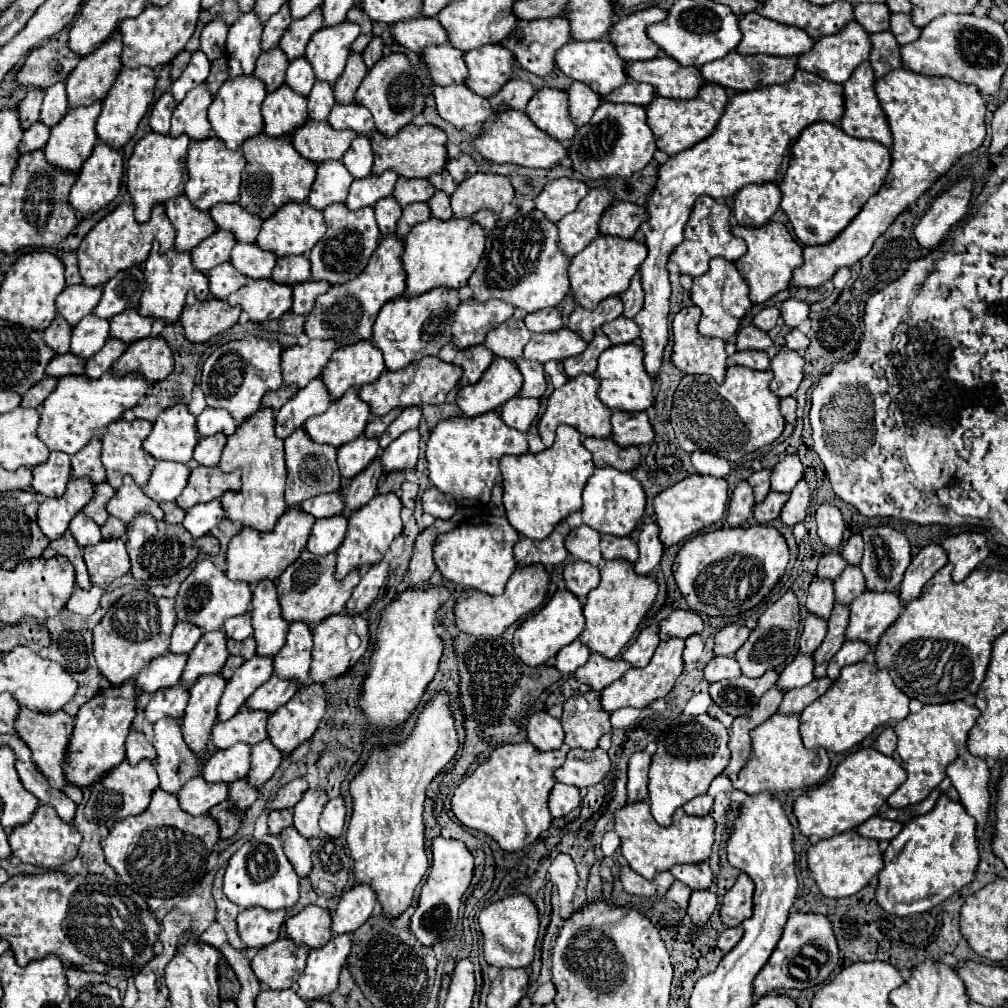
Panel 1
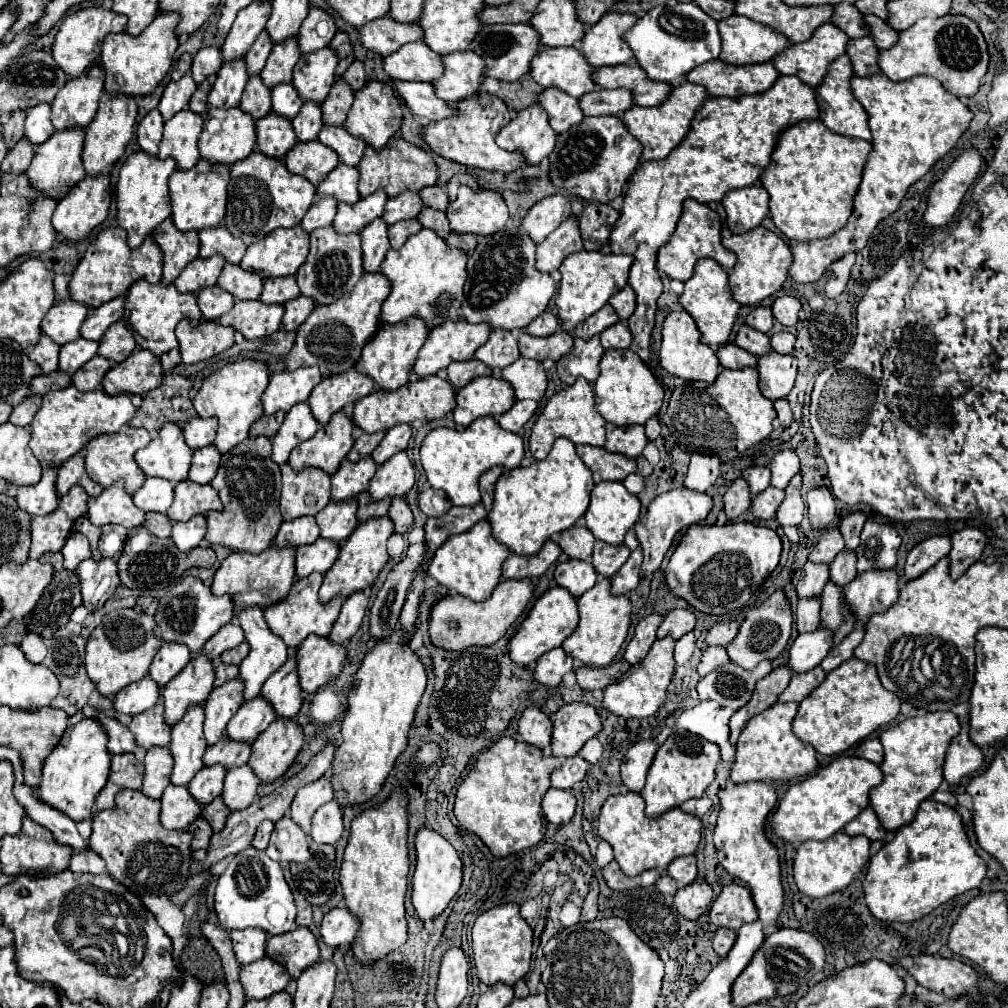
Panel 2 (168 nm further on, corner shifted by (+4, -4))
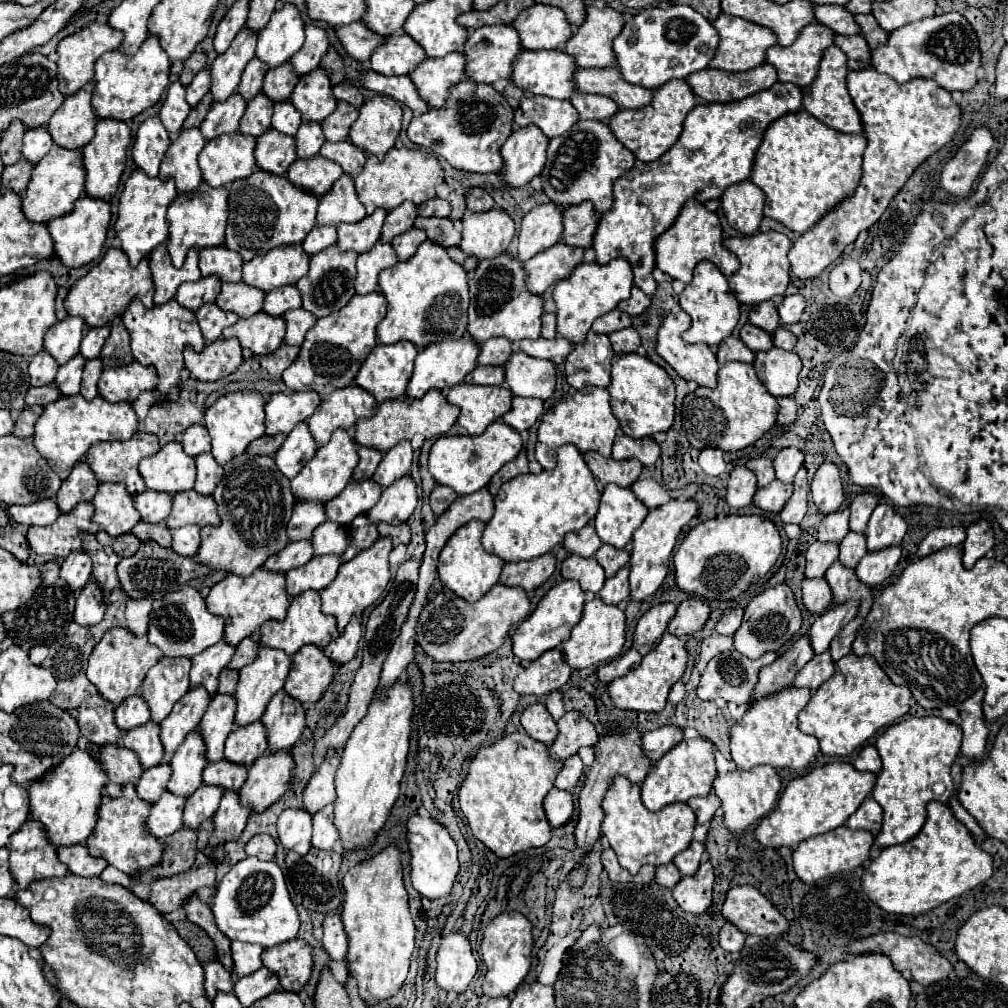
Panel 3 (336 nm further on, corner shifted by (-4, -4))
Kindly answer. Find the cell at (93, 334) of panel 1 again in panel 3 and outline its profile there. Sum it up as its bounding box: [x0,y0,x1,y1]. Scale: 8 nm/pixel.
[55,353,85,395]

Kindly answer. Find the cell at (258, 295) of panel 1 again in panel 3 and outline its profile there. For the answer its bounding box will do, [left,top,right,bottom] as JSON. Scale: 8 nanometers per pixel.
[223,311,285,355]

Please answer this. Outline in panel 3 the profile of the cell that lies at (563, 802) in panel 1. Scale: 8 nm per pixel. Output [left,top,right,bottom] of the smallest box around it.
[543,789,573,827]

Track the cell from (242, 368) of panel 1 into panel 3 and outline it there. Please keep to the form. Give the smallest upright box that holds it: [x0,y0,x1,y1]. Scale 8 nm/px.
[205,389,265,465]

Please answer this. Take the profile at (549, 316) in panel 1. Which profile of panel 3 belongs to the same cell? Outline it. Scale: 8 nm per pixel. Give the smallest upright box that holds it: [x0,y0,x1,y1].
[541,313,557,339]

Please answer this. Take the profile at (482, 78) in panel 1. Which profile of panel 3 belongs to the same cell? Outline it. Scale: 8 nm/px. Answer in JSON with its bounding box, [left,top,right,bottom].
[409,51,465,109]

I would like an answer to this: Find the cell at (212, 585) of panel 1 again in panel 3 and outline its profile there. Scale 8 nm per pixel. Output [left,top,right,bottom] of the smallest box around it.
[149,587,225,657]

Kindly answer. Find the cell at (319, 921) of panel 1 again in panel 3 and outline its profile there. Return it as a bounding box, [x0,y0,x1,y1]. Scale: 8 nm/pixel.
[263,939,313,993]

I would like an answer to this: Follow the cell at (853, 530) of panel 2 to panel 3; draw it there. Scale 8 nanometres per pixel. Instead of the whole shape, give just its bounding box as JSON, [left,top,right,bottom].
[849,493,877,533]

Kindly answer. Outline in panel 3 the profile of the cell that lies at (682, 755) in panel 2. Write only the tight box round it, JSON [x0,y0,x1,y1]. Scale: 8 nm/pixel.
[641,737,717,811]

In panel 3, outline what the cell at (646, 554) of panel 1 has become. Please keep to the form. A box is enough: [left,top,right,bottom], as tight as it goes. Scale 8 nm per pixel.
[599,567,629,605]

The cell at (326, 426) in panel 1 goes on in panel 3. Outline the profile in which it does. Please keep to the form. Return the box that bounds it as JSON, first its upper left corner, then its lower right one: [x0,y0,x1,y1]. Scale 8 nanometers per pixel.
[291,429,359,503]

